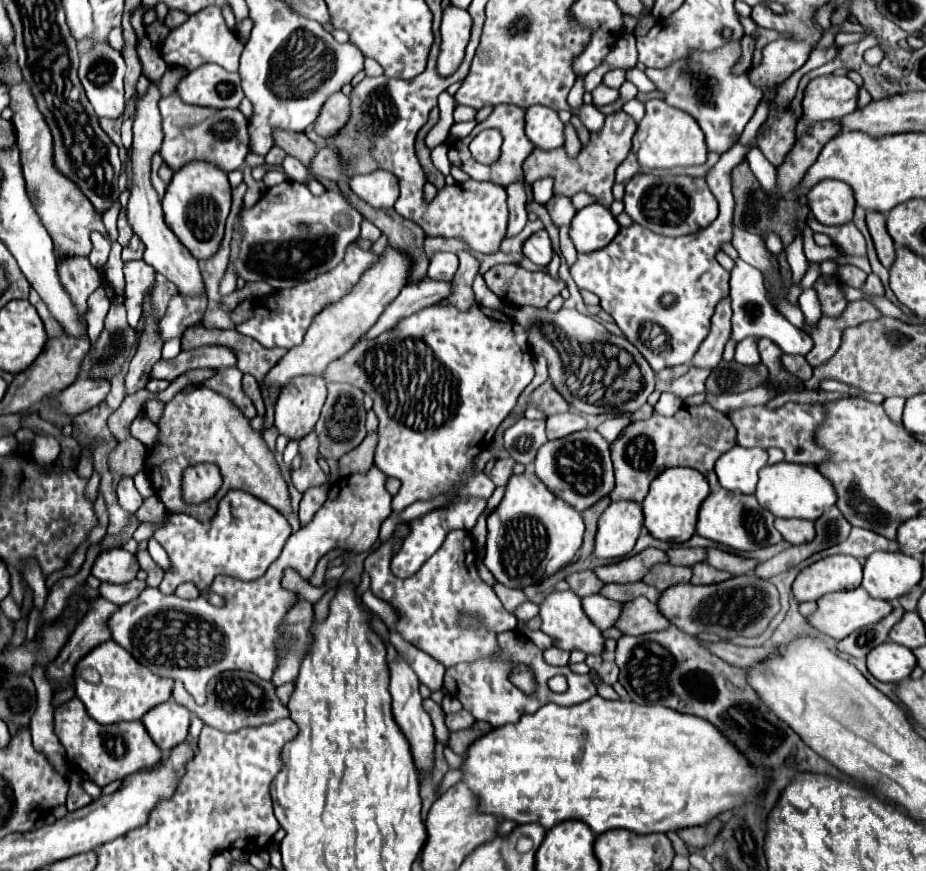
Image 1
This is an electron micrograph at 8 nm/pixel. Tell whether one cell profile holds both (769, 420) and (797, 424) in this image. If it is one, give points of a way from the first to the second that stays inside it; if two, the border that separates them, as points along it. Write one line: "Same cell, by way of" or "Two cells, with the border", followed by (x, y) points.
Same cell, by way of (783, 417)

